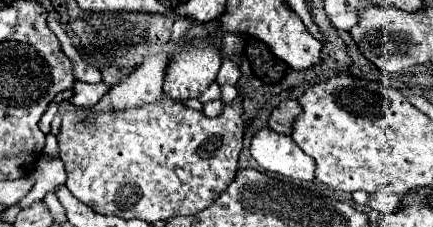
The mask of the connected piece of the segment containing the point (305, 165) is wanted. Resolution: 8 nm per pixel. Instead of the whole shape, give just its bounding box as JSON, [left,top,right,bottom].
[251,128,315,182]

